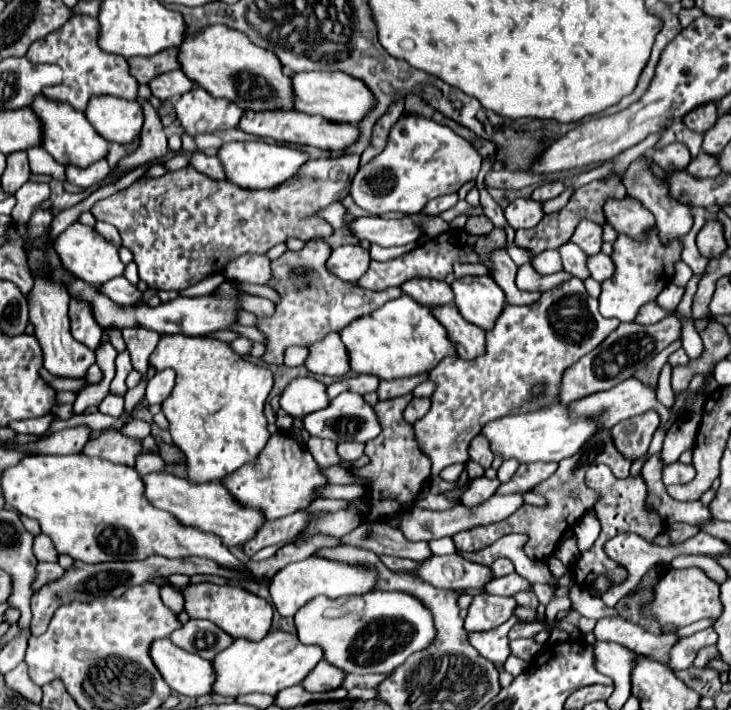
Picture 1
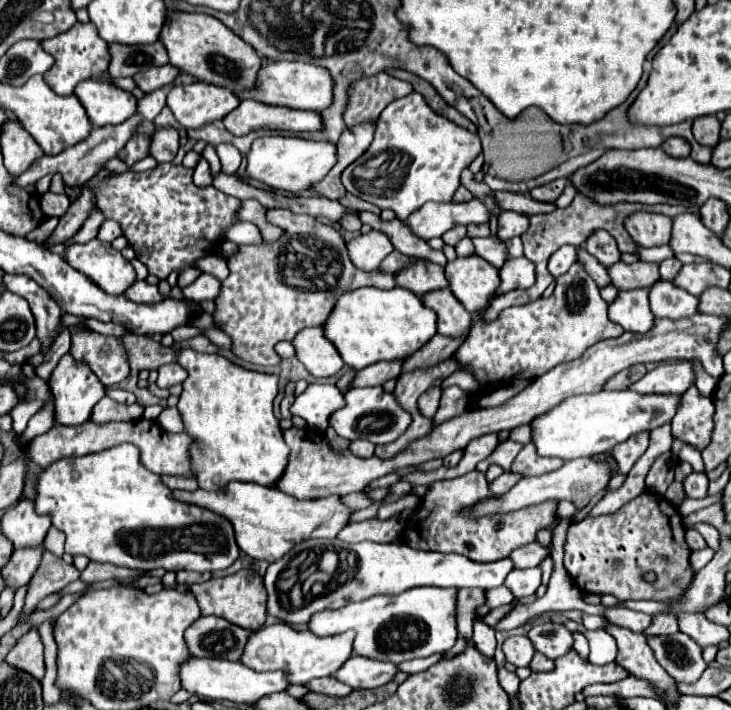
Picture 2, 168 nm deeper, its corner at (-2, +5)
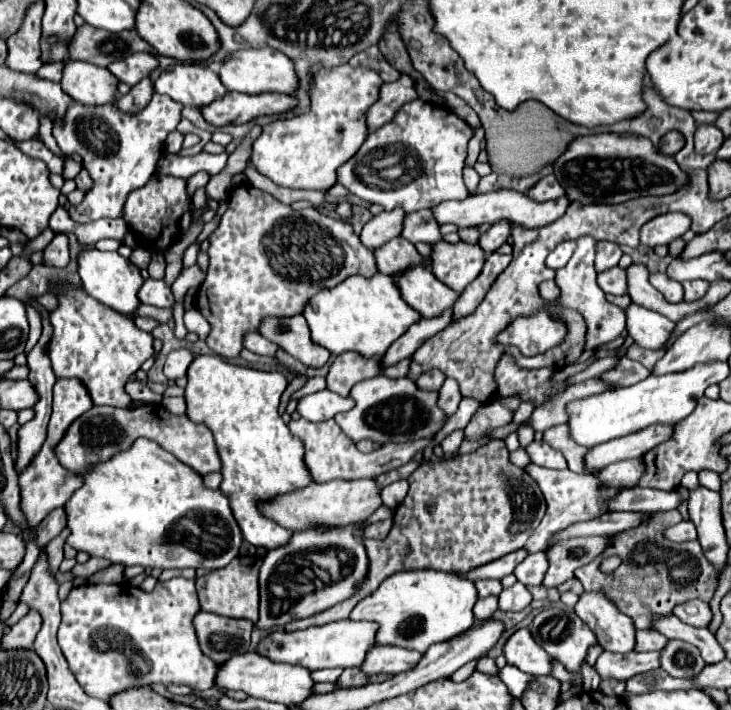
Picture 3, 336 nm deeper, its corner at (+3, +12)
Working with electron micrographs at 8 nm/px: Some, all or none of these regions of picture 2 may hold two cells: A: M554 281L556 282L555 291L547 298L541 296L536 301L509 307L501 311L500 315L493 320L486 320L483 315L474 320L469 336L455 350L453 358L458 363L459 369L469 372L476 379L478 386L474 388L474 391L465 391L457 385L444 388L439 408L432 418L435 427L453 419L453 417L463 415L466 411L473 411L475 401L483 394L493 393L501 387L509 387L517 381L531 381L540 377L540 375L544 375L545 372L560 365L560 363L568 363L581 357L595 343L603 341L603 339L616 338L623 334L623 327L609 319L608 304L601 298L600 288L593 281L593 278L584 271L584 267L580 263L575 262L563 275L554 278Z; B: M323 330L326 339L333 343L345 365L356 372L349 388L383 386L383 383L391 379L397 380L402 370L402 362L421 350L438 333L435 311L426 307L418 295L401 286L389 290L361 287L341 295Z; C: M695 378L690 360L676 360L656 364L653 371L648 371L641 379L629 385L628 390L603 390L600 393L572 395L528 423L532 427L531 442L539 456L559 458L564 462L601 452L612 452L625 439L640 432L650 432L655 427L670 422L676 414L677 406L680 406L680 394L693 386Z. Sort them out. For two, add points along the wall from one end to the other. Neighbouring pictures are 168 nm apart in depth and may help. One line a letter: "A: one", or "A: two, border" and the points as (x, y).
A: one
B: two, border (402, 361), (381, 360), (355, 371)
C: two, border (628, 390), (635, 390), (641, 394), (679, 394)

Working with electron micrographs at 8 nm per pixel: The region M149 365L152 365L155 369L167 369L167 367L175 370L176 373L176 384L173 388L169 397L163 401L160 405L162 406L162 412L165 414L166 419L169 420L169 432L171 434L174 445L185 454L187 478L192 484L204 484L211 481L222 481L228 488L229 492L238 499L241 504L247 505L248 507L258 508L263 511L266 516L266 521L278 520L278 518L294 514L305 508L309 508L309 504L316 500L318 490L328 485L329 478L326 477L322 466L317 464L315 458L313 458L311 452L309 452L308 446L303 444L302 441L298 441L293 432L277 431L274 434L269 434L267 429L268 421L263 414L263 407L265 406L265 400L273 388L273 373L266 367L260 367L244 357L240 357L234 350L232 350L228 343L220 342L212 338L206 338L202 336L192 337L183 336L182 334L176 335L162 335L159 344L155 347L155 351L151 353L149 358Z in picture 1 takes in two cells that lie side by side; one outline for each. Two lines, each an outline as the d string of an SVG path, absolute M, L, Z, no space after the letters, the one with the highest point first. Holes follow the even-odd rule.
M182 334L176 335L162 335L159 344L155 347L155 351L151 353L149 358L149 365L152 365L155 369L167 369L167 367L175 370L176 373L176 384L173 388L169 397L163 401L160 405L162 406L162 412L165 414L166 419L169 420L169 432L171 434L174 445L185 454L187 478L192 484L204 484L211 481L222 481L222 479L229 478L230 475L234 475L235 471L241 469L241 467L253 466L258 463L259 455L262 455L262 451L266 447L269 440L270 434L267 429L268 421L263 414L263 407L265 406L265 400L273 388L273 373L266 367L260 367L244 357L240 357L234 350L232 350L228 343L220 342L212 338L206 338L202 336L192 337L183 336Z
M277 431L270 434L258 463L241 467L222 482L241 504L258 508L263 511L266 521L274 521L309 508L309 504L319 497L318 490L328 485L329 478L308 446L298 441L293 432Z

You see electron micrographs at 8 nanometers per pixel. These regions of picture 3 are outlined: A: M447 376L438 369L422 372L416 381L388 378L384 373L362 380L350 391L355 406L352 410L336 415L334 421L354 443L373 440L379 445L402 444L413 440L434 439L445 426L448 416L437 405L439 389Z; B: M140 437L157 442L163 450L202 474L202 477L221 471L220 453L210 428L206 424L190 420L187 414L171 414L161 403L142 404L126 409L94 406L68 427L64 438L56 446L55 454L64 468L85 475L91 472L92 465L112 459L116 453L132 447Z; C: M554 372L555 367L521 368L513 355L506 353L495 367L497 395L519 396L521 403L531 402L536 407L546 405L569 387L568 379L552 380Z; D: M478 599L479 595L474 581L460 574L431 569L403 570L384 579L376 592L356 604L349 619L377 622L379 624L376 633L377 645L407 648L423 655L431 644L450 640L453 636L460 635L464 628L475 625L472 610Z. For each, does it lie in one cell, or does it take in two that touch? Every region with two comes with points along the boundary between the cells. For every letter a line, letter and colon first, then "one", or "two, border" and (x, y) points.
A: two, border (416, 381), (415, 383), (421, 389), (438, 391)
B: one
C: one
D: one

